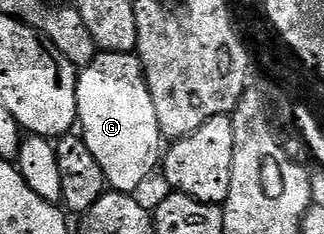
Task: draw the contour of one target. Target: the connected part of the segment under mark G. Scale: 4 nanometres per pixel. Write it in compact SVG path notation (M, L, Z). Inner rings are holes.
M106 51L97 53L95 58L79 71L77 110L81 135L88 146L88 150L92 152L92 156L102 167L107 185L115 193L137 192L141 182L146 177L153 175L159 167L164 148L156 106L147 86L142 62L139 61L137 55L135 53L108 53Z

